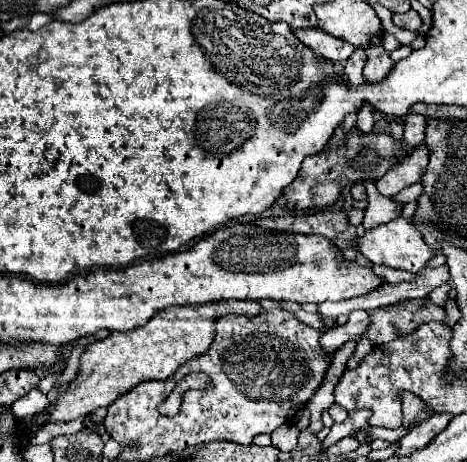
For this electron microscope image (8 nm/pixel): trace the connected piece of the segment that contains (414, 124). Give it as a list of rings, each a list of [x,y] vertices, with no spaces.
[[[408,113],[408,117],[404,117],[404,141],[410,147],[420,145],[424,141],[424,127],[426,127],[426,117],[418,113]]]

